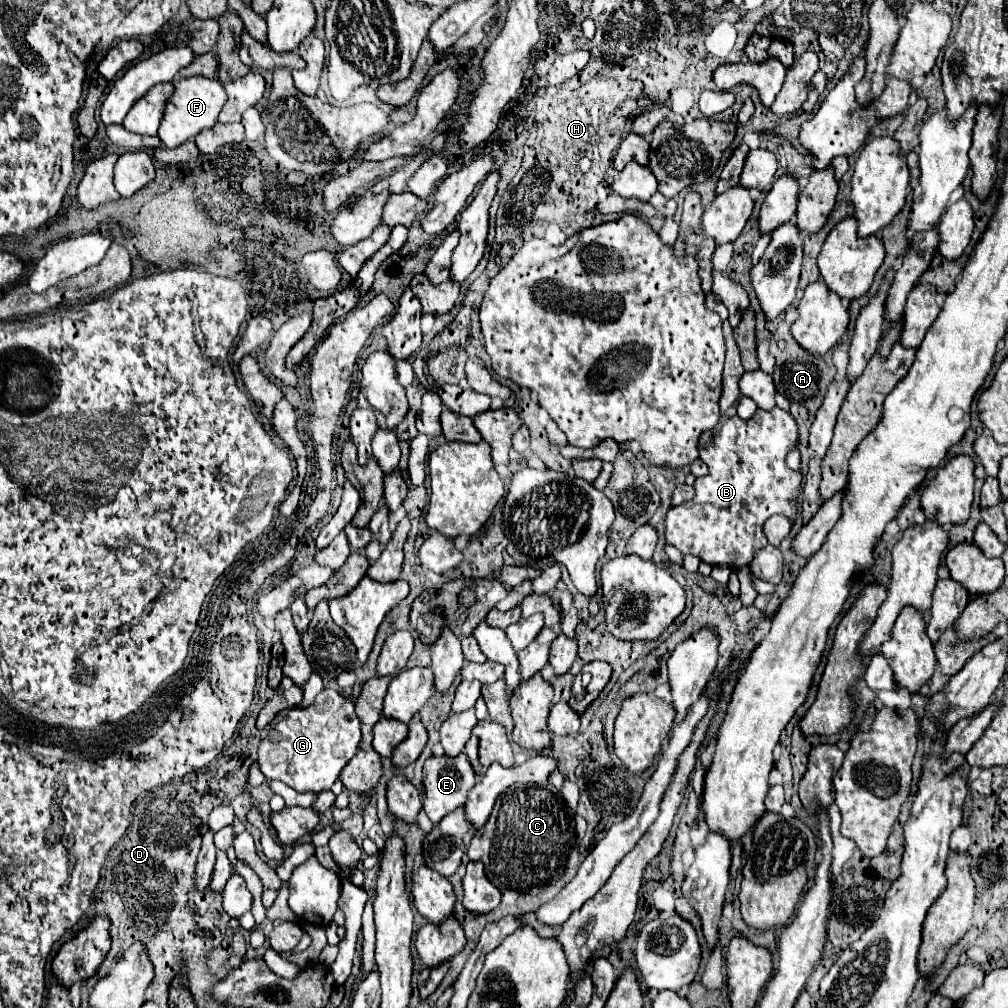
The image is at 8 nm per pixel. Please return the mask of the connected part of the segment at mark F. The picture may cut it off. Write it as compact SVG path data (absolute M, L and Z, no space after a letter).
M193 76L187 80L177 80L175 82L175 94L167 104L165 116L161 120L161 128L159 128L159 138L167 148L177 148L183 142L195 138L201 130L213 128L217 124L217 116L221 112L221 108L227 102L227 92L223 88L221 82L217 80L209 80L203 76Z

